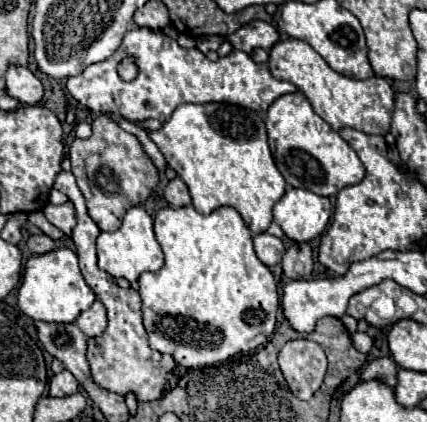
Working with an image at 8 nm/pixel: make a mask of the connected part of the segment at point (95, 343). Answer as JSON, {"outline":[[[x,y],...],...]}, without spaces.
{"outline":[[[60,172],[56,176],[54,188],[64,192],[76,208],[78,224],[72,232],[72,242],[76,244],[76,254],[80,258],[80,270],[82,270],[86,284],[94,290],[96,298],[108,310],[108,328],[100,336],[88,340],[88,362],[92,366],[92,378],[98,386],[102,386],[114,394],[120,394],[120,396],[134,394],[138,402],[158,400],[164,392],[166,372],[160,366],[160,354],[156,350],[152,350],[148,344],[148,336],[146,336],[146,330],[142,326],[140,294],[134,288],[120,288],[110,274],[106,274],[98,268],[98,264],[96,264],[96,238],[100,234],[100,228],[96,226],[96,222],[92,222],[92,218],[86,212],[84,196],[82,196],[80,188],[76,186],[74,174],[72,172]]]}

